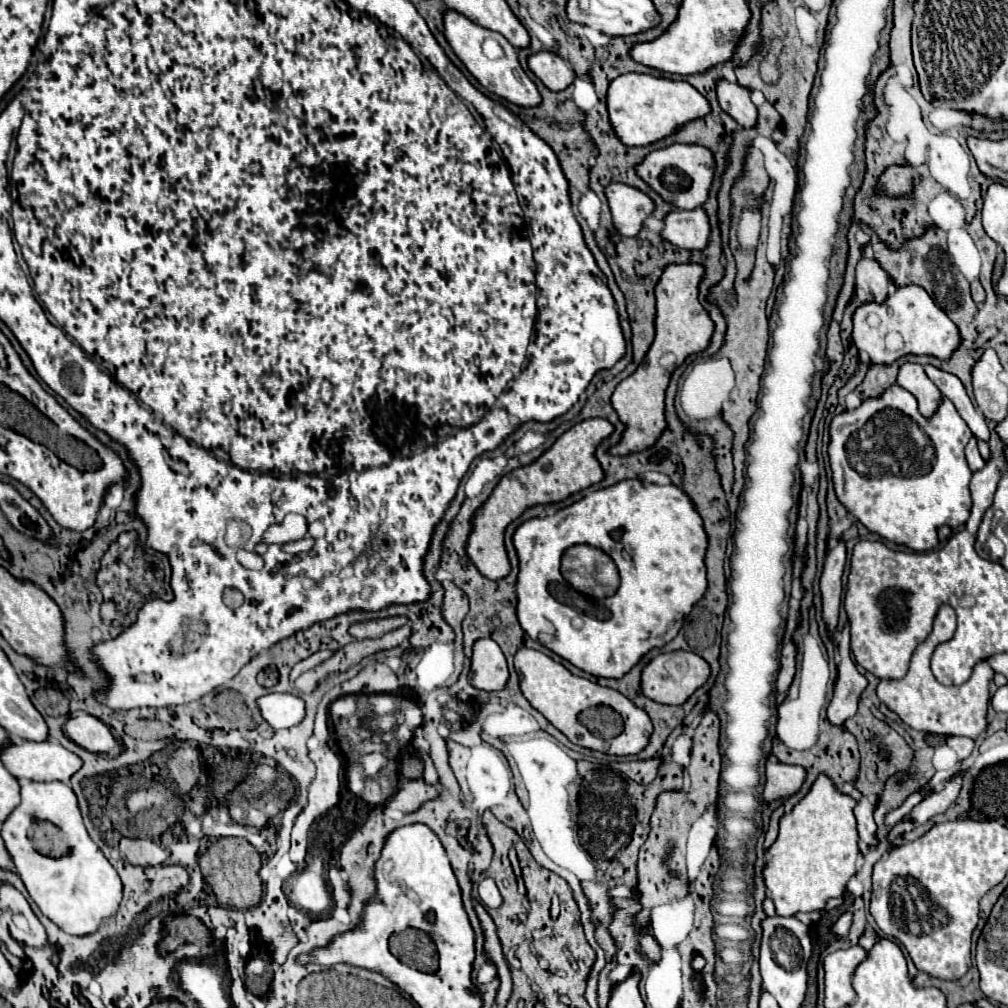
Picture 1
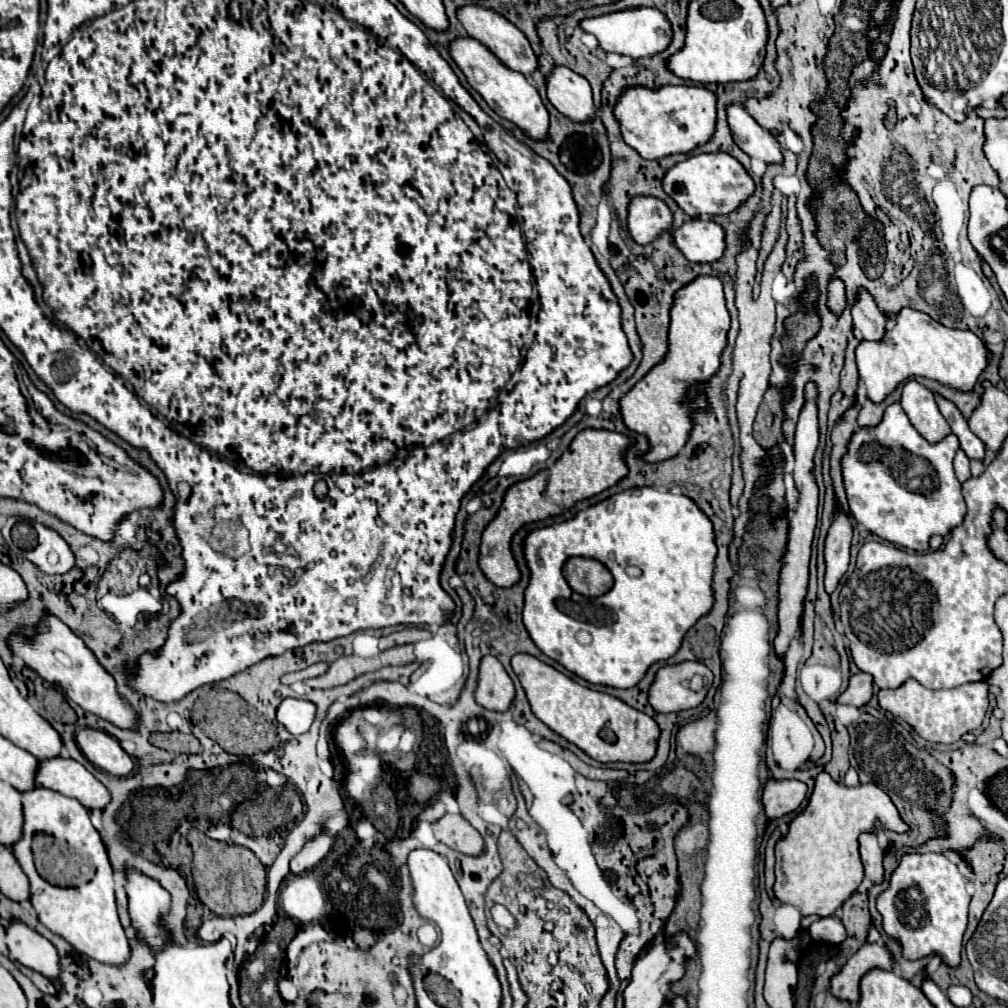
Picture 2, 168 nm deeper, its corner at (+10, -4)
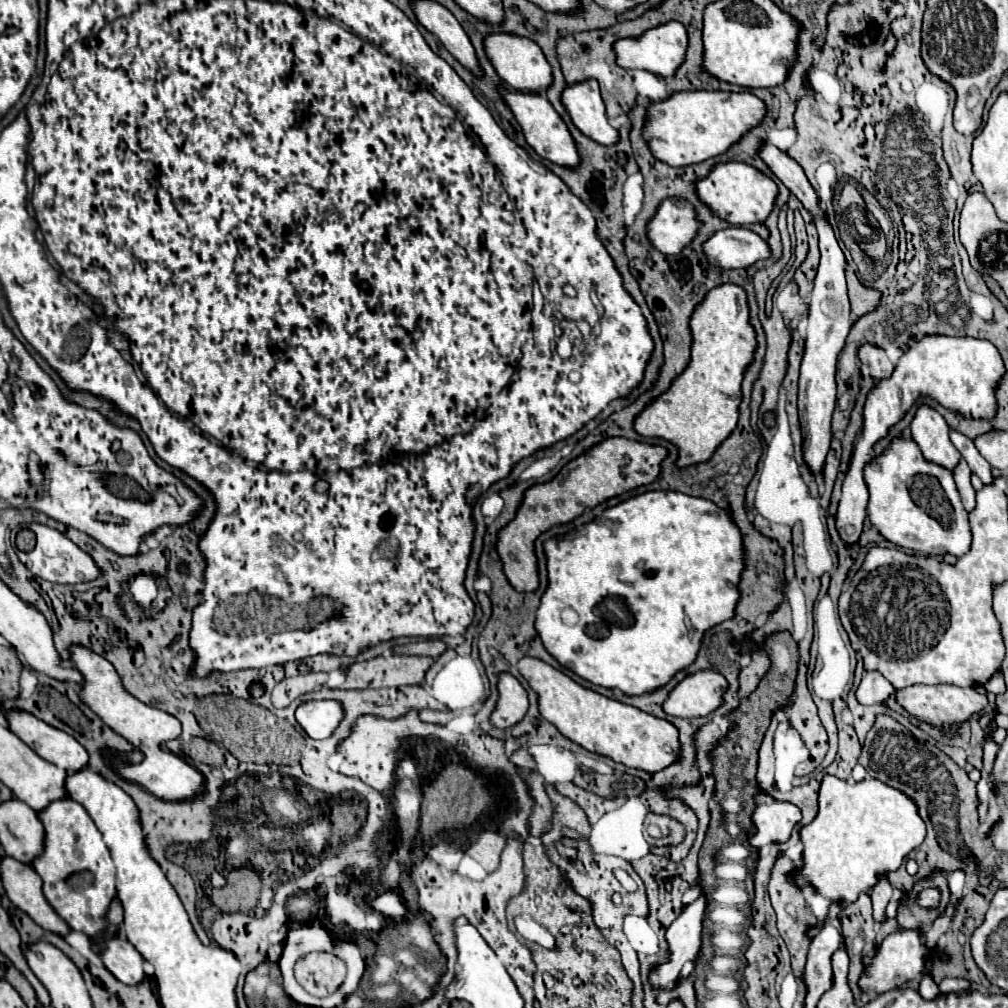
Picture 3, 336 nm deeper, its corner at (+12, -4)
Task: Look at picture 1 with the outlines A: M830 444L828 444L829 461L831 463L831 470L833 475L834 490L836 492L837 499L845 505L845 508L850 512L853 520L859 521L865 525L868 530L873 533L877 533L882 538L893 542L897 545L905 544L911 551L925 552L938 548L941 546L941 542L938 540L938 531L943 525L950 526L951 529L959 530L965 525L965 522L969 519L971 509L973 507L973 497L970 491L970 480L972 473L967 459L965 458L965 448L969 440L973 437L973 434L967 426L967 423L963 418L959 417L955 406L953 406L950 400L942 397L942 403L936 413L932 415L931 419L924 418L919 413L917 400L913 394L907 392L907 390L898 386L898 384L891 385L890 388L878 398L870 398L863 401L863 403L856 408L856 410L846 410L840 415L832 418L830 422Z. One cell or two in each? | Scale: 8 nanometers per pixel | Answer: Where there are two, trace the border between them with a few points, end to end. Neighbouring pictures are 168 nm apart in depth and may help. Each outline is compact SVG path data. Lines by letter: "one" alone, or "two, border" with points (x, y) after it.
A: one

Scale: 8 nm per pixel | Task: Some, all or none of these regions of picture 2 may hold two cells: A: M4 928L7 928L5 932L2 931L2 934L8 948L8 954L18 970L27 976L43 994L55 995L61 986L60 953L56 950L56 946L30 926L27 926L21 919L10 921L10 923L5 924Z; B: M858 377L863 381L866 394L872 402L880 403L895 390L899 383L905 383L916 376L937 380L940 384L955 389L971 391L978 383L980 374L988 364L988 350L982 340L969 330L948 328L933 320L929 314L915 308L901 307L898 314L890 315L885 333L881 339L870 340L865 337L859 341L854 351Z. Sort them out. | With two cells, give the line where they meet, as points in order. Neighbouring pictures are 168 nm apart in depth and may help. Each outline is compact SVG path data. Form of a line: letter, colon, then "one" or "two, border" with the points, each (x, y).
A: two, border (13, 960), (17, 959), (24, 965), (43, 974), (58, 986)
B: one

